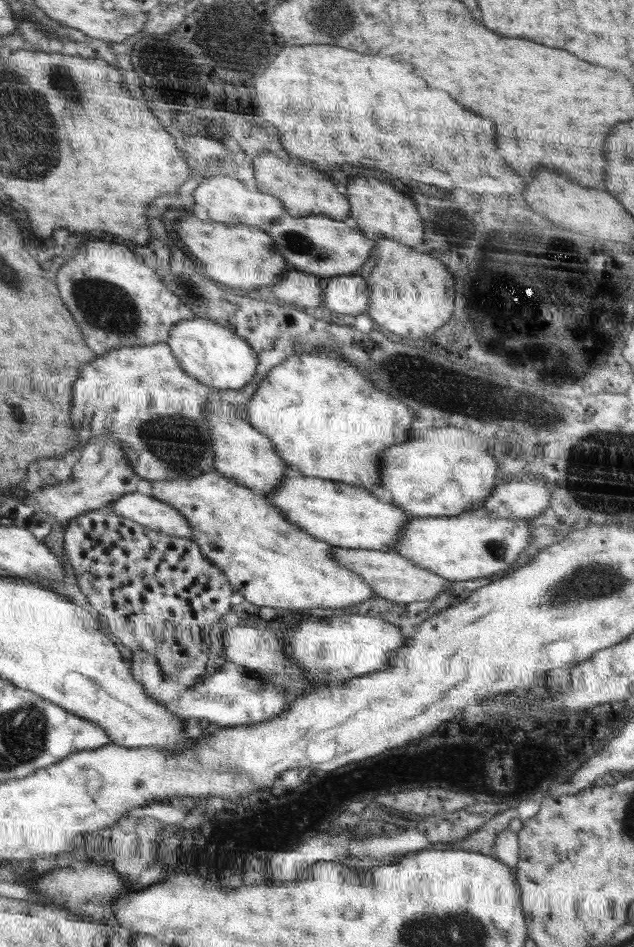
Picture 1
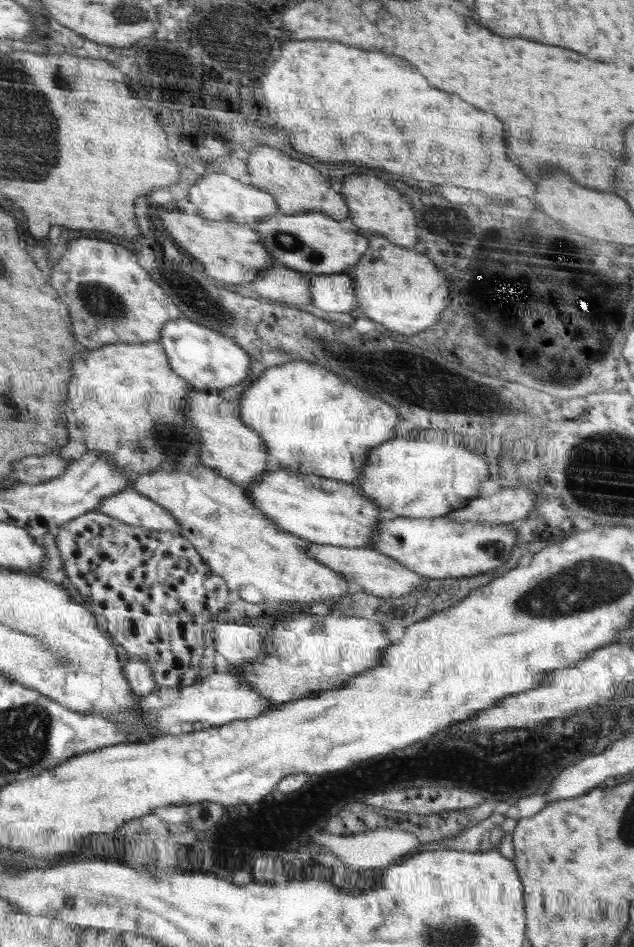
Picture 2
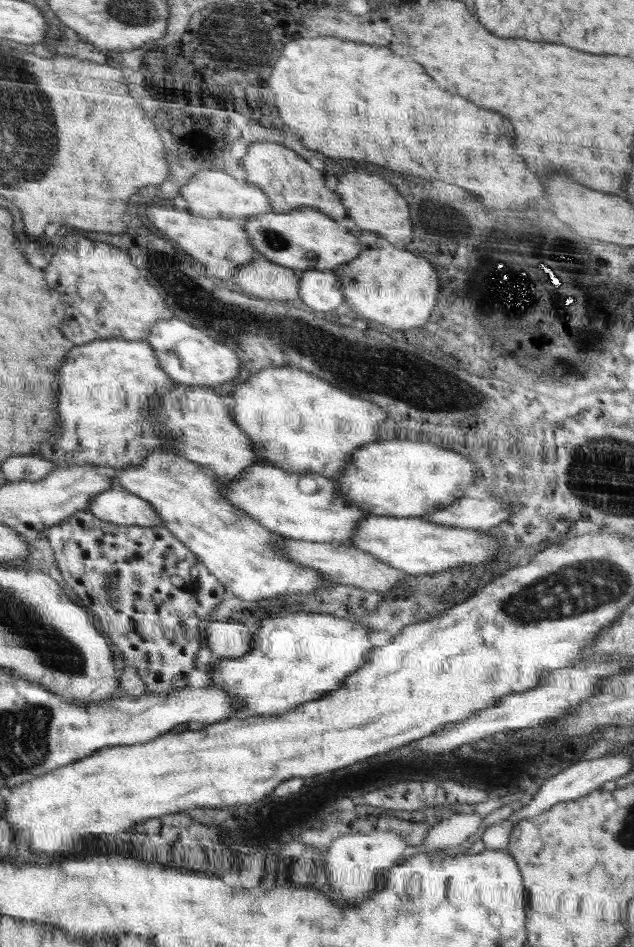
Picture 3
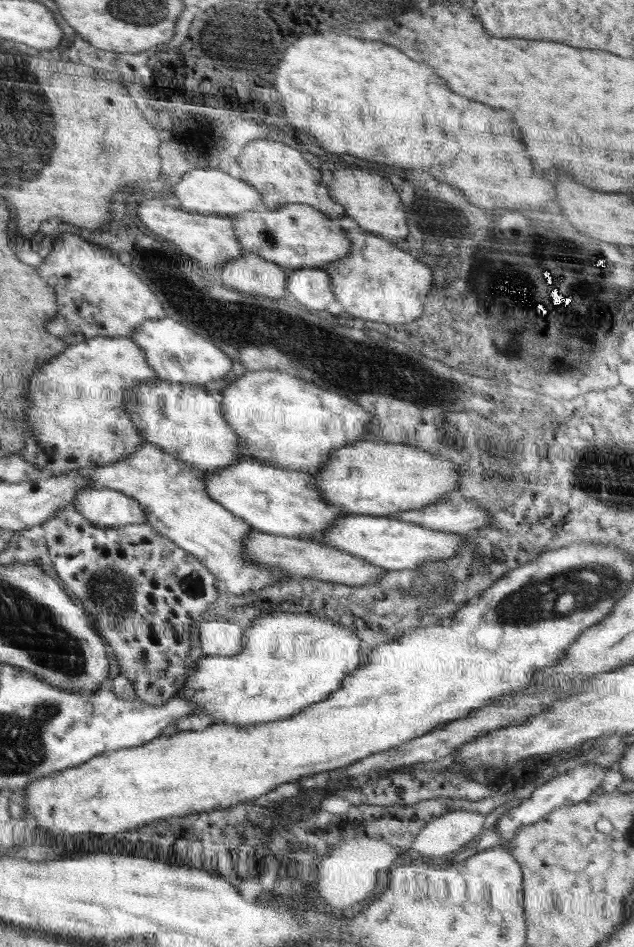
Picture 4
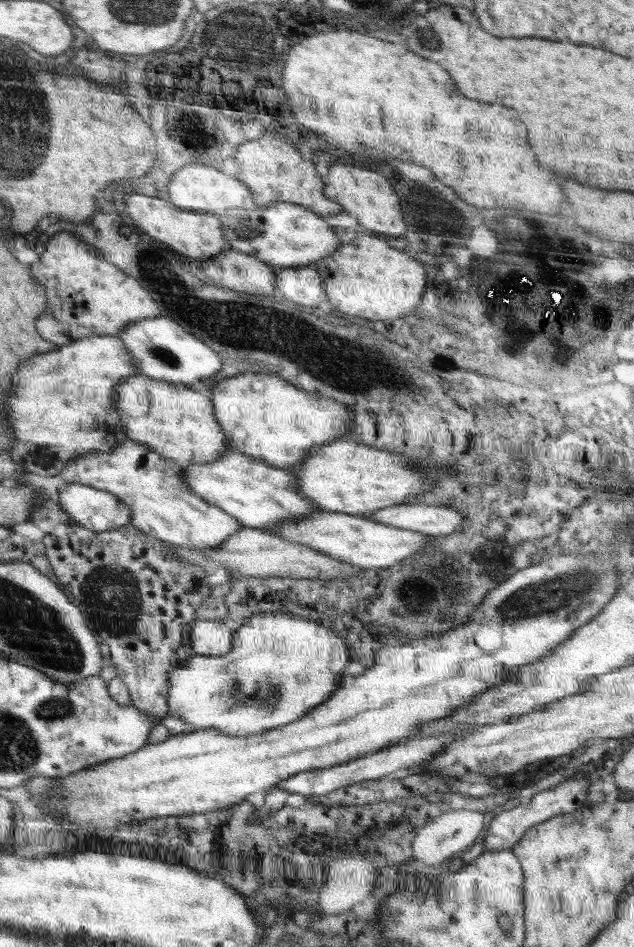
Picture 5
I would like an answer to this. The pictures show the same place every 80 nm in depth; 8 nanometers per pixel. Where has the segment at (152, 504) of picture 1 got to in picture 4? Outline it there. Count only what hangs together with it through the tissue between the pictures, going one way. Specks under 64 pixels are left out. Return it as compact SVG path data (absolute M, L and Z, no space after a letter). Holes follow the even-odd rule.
M88 487L79 490L73 507L98 527L145 524L147 520L147 511L138 499L111 488Z

